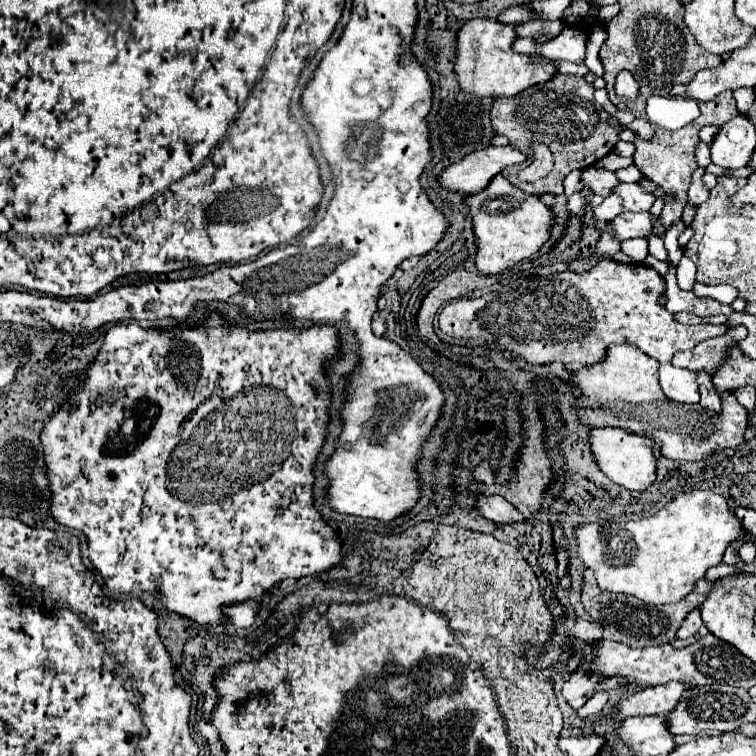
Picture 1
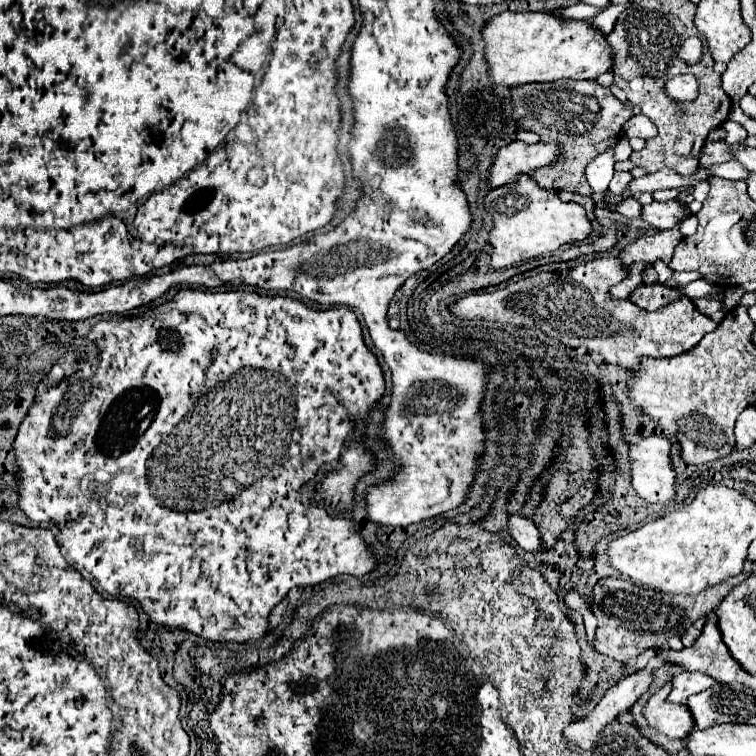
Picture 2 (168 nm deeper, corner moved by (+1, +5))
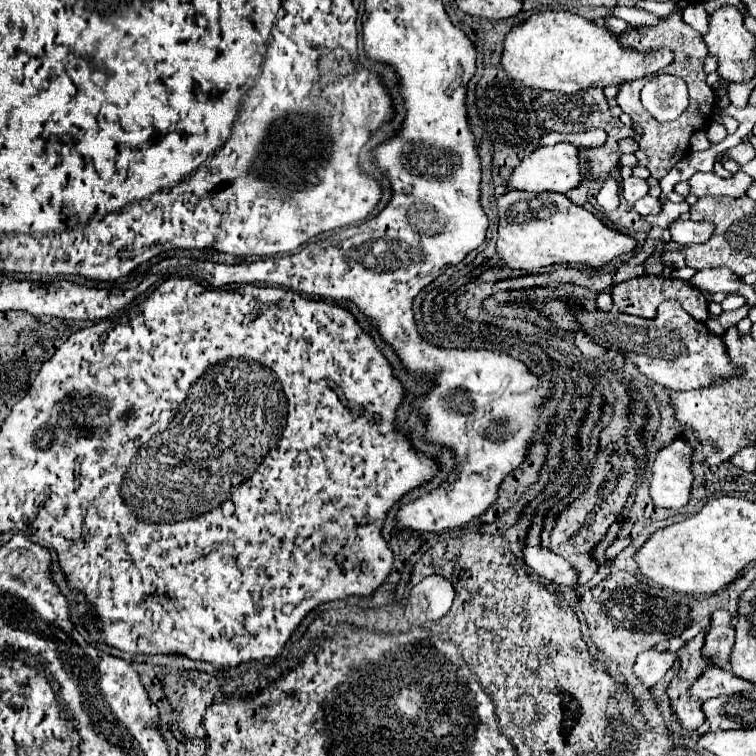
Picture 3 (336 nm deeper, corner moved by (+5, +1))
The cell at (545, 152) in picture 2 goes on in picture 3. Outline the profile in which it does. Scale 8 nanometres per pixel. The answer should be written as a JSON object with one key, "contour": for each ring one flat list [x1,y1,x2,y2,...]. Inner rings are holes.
{"contour":[[555,144,555,146,543,146,531,156,523,158,517,172,511,174,509,190,527,190,527,192,569,192,577,188,583,180,581,174,581,162,579,162,579,150,573,144]]}

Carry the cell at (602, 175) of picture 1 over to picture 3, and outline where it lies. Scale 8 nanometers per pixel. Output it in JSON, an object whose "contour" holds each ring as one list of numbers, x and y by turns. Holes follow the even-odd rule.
{"contour":[[635,176,623,180,621,184,623,184,623,198,625,198,629,204,635,204,635,202,641,200,643,196,647,196,647,192,649,192,647,180,639,180,639,178,635,178]]}

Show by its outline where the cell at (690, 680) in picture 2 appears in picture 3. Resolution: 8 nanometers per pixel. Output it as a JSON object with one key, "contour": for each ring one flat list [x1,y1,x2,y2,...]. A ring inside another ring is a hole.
{"contour":[[711,666,695,682,691,696,701,698,701,700,709,700,715,696,737,694,737,692,747,692,747,690,751,692,751,690,755,690,755,686,751,682,745,682,739,676,733,676,729,670,721,670,719,666]]}

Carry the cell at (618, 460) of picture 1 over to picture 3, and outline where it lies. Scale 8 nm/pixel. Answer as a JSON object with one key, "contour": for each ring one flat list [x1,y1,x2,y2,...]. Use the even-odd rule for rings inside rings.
{"contour":[[675,440,663,448,653,466,651,498,661,508,683,508,689,502,693,472,693,448,685,440]]}

